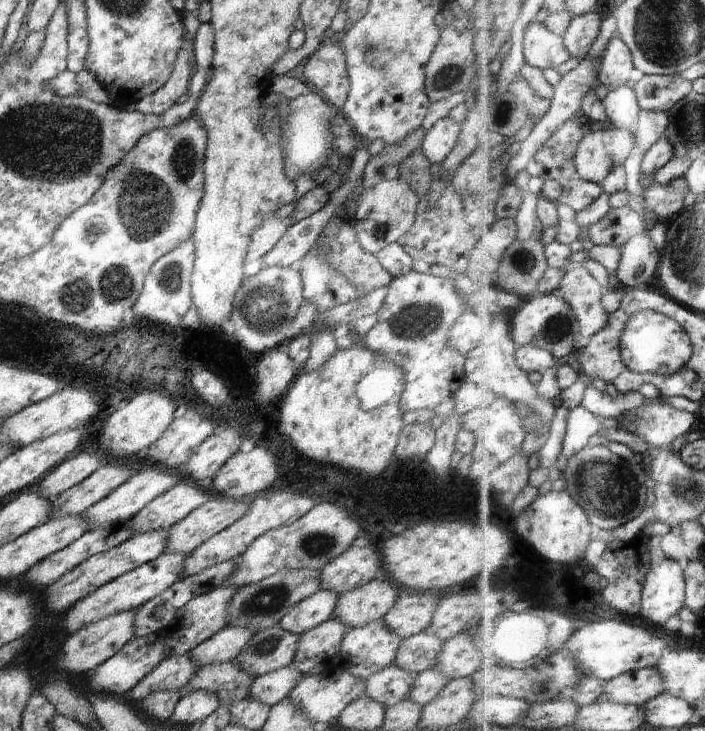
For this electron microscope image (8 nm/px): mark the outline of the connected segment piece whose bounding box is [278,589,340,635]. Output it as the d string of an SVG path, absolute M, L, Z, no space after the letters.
M318 589L312 596L292 606L278 625L292 634L304 634L332 618L339 596L334 591Z

